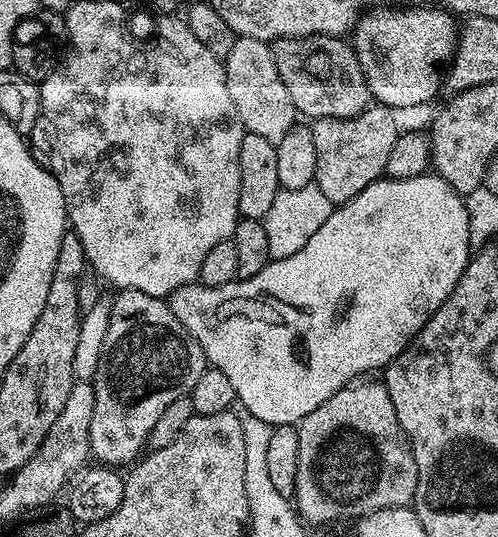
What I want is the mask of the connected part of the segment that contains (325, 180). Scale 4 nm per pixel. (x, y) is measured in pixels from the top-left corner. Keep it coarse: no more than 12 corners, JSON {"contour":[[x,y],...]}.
{"contour":[[391,107],[316,118],[313,185],[341,204],[386,173]]}

